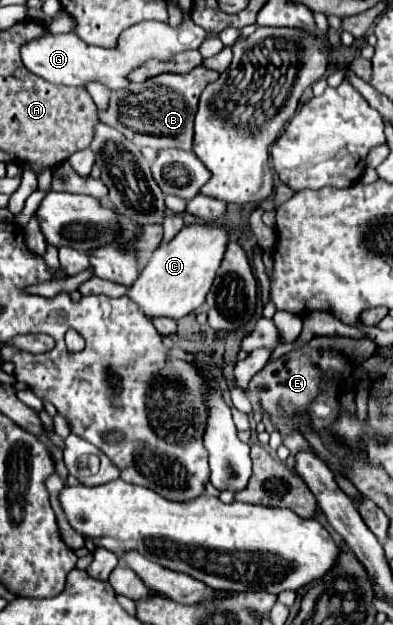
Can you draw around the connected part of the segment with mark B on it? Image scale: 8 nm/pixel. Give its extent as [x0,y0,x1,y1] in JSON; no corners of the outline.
[100,65,218,151]

